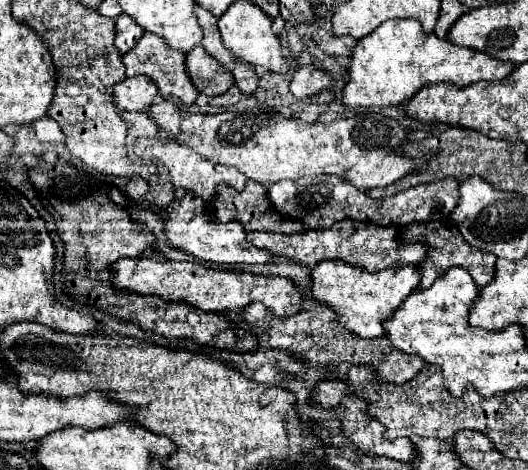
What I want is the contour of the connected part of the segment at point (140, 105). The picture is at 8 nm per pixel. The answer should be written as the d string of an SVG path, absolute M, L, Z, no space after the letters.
M148 76L126 78L124 82L114 86L114 102L118 110L148 112L148 106L152 106L156 96L158 88Z

